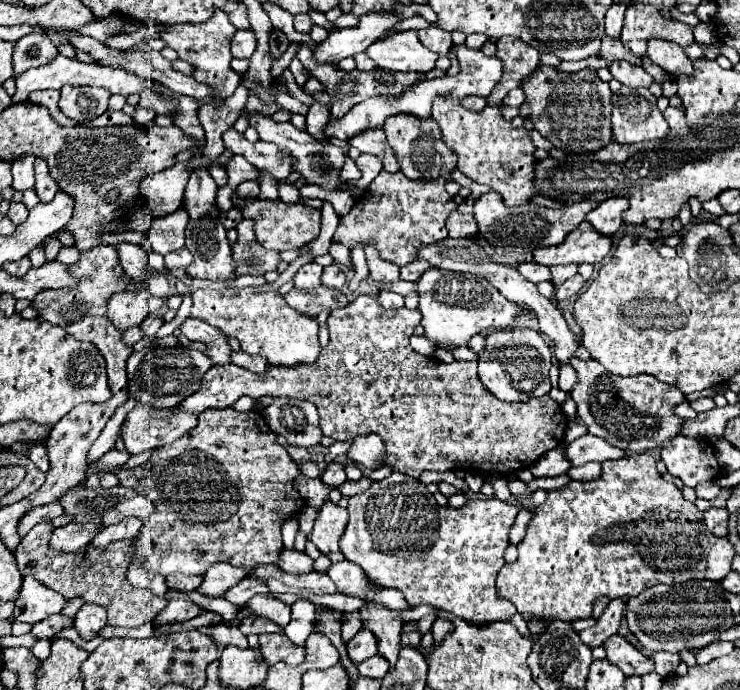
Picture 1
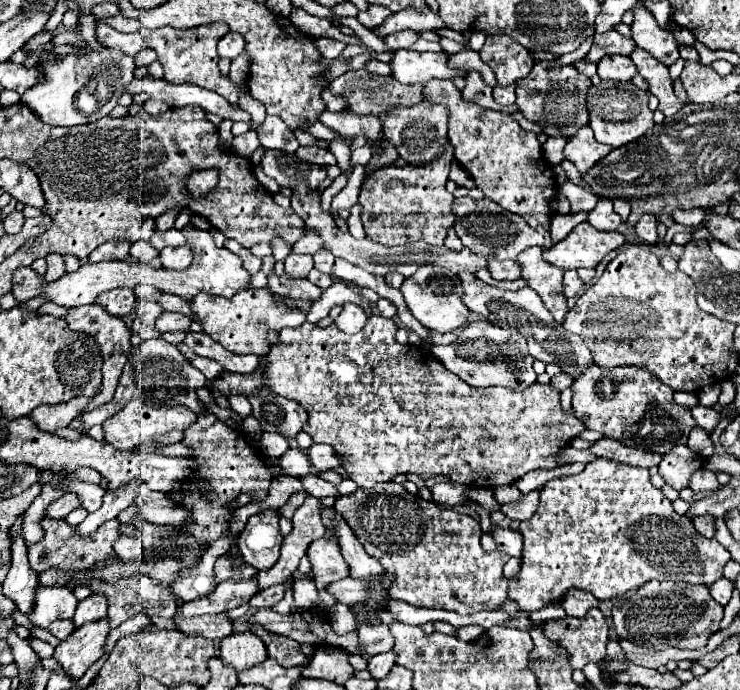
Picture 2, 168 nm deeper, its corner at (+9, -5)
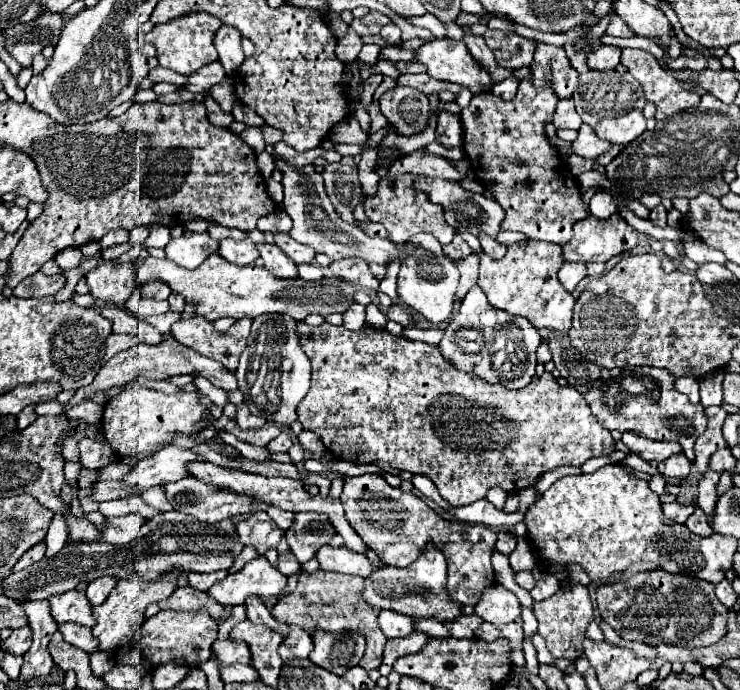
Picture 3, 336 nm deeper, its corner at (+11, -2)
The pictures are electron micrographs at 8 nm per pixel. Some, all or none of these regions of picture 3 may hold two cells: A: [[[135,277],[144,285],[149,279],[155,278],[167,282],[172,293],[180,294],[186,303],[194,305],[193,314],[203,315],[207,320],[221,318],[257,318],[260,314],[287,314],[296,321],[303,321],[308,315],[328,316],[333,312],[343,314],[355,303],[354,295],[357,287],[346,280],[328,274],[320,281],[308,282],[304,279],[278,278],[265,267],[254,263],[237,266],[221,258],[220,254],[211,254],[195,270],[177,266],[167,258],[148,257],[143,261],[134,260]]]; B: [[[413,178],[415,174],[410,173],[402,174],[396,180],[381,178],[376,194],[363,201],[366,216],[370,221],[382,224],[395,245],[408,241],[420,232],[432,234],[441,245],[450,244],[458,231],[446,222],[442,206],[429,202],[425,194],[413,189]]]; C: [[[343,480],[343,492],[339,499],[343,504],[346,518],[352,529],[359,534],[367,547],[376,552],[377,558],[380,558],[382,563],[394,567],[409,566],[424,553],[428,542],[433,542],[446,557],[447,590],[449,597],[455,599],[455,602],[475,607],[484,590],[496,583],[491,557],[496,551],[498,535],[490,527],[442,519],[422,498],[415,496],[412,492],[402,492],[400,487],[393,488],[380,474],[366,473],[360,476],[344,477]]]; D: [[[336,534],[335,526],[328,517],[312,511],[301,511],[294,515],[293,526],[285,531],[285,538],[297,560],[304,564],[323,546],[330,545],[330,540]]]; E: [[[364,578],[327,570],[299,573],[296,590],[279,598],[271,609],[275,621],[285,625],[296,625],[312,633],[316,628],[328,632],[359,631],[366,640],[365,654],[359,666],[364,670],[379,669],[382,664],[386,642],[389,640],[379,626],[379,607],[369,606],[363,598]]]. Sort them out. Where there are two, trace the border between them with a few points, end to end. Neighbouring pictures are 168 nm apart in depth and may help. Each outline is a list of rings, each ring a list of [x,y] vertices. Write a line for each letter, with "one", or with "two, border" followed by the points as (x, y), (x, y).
A: one
B: one
C: one
D: one
E: one

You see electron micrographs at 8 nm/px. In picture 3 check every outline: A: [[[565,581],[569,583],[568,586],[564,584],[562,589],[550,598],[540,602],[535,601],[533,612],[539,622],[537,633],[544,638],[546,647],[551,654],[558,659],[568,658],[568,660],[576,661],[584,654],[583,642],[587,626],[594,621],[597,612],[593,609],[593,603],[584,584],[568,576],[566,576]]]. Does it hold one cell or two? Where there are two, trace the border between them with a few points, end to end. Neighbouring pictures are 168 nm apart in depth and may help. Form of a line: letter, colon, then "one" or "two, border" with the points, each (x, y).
A: one

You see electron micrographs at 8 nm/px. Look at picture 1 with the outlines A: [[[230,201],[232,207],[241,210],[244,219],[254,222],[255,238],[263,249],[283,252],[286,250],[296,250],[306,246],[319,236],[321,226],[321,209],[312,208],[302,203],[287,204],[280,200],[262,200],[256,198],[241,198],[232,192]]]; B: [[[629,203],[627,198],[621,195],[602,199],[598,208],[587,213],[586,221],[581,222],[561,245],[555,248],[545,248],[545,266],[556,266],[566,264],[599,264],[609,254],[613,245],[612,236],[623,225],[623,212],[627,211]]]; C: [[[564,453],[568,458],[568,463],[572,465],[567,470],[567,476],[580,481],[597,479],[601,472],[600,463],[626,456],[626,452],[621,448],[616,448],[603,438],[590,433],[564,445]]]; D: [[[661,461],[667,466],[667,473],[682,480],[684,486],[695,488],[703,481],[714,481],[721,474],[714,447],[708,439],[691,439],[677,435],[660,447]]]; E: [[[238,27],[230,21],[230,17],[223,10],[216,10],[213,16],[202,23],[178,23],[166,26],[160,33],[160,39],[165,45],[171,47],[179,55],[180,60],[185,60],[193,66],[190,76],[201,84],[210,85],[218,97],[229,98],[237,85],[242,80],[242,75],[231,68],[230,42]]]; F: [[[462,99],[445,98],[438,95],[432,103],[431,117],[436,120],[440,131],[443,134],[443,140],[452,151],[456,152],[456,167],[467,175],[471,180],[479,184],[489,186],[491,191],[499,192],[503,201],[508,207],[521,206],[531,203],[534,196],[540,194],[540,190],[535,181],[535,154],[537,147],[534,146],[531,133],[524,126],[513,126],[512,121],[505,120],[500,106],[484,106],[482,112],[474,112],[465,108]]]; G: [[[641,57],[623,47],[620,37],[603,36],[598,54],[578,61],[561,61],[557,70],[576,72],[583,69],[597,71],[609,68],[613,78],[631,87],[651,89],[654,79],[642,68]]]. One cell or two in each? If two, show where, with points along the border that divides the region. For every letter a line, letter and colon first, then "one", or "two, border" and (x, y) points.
A: one
B: two, border (586, 221), (596, 231), (611, 237)
C: two, border (599, 463), (590, 461), (572, 466)
D: one
E: one
F: one
G: two, border (607, 66), (616, 60), (626, 60), (641, 66)

